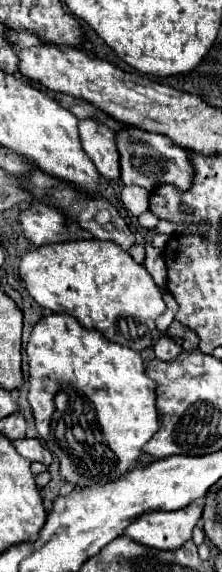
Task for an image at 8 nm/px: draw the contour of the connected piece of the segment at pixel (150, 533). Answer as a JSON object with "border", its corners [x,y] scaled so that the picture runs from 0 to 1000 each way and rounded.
{"border":[[[869,878],[860,885],[833,885],[815,892],[779,892],[779,895],[707,895],[707,899],[653,899],[635,902],[617,913],[590,913],[581,923],[563,927],[563,934],[581,941],[599,941],[608,948],[635,948],[644,955],[671,958],[707,958],[707,962],[797,962],[797,955],[833,951],[842,944],[860,944],[860,930],[878,923],[878,916],[896,913],[914,899],[914,881],[905,878]]]}

